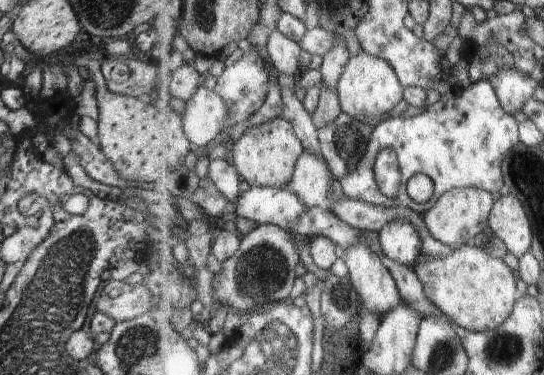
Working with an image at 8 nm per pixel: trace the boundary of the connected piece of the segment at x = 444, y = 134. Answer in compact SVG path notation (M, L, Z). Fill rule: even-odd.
M483 78L481 81L473 84L471 88L457 88L457 100L455 100L455 92L451 90L442 97L439 104L427 108L418 117L404 118L400 116L381 122L373 134L370 150L367 152L365 159L361 162L359 168L350 173L341 182L347 197L360 199L373 205L384 205L387 207L407 206L425 216L435 208L437 202L442 197L445 197L445 194L458 187L480 187L493 193L501 193L506 186L505 160L509 152L521 142L523 142L522 123L505 109L494 83ZM389 147L393 147L399 154L402 172L404 173L401 193L395 198L389 198L389 196L385 196L381 192L379 182L377 182L377 174L375 174L375 164L378 164L382 150ZM420 173L429 174L436 183L435 197L429 203L416 202L409 195L407 186Z

